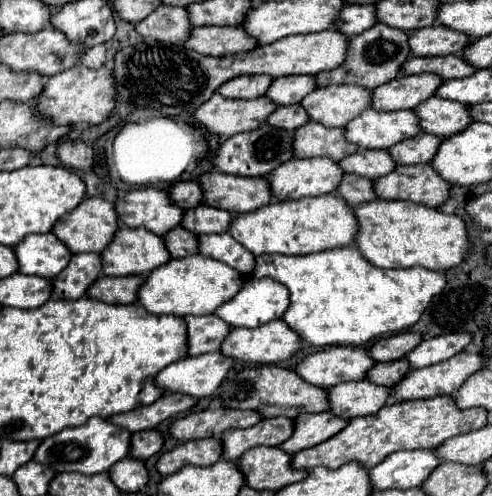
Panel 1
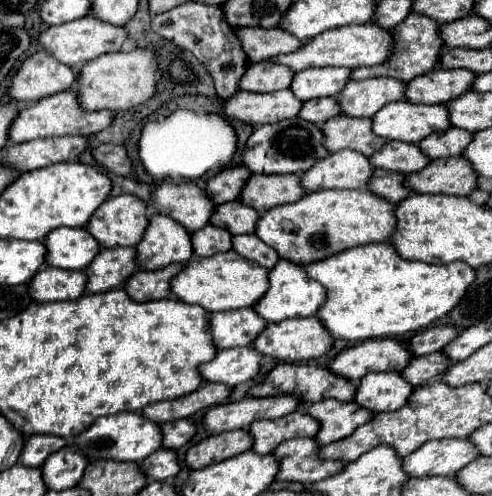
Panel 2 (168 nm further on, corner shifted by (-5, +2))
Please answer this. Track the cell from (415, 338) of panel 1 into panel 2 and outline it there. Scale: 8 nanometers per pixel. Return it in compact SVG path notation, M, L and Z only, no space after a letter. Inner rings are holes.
M431 326L431 328L425 328L425 330L417 332L407 342L407 350L413 356L433 354L433 352L439 352L455 336L457 336L457 328L455 326Z

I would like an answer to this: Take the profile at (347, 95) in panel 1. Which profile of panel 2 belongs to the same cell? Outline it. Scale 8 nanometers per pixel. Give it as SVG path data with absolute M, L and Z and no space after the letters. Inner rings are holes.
M367 78L349 80L345 88L335 96L343 116L371 118L385 104L403 98L405 82L393 78Z

